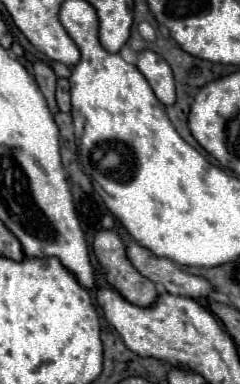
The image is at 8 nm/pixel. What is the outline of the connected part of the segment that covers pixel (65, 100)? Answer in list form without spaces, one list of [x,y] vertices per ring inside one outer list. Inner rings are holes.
[[[59,78],[57,80],[57,106],[61,112],[71,110],[71,96],[69,96],[69,80]]]

